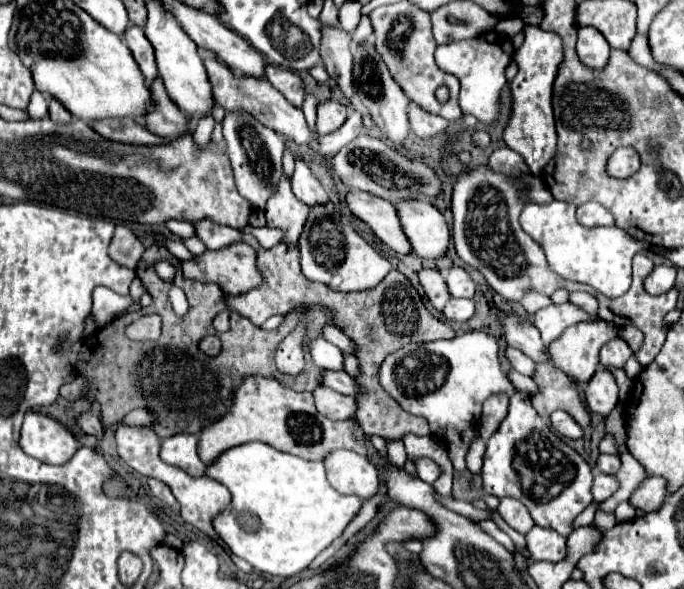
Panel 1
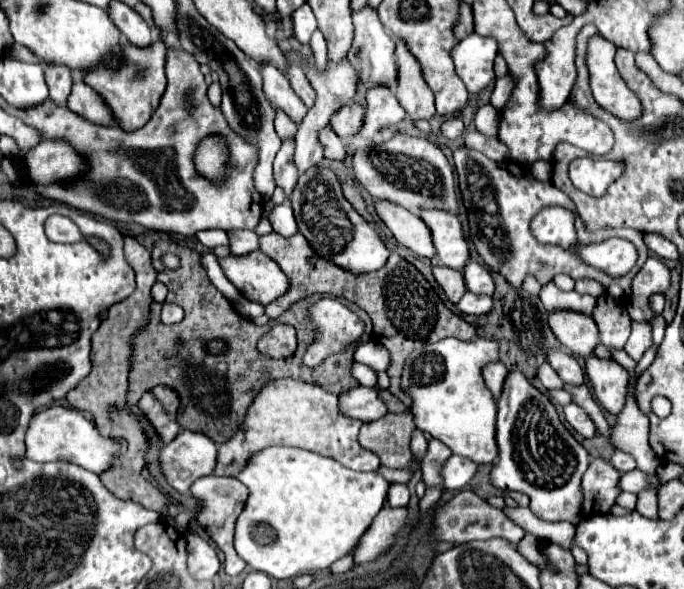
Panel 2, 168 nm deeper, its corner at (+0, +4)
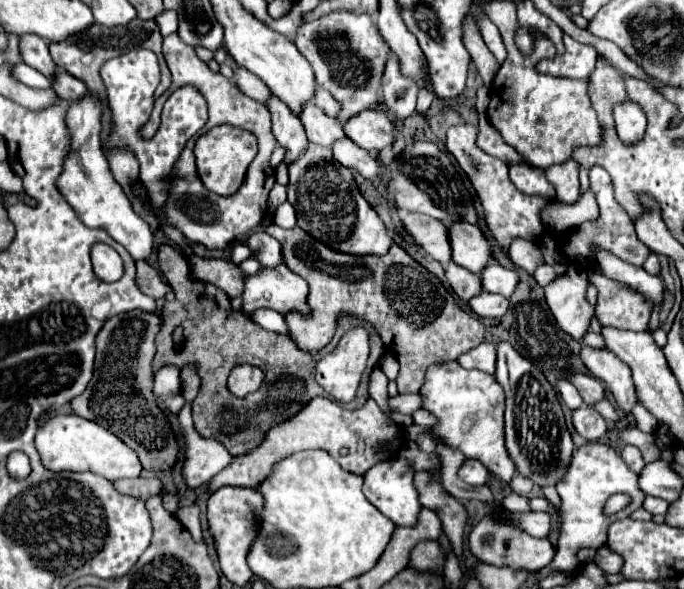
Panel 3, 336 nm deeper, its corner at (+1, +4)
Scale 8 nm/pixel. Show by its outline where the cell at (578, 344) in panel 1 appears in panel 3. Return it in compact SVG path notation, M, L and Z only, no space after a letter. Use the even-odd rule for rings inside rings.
M568 267L564 275L558 275L552 283L544 287L546 303L556 317L558 325L572 335L582 339L590 327L590 317L594 307L586 301L588 275L584 267Z

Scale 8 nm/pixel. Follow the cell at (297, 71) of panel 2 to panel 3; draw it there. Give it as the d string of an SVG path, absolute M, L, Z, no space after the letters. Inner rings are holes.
M322 87L316 89L316 95L314 95L314 105L318 105L326 115L330 117L336 117L340 113L340 103L330 95L326 93Z

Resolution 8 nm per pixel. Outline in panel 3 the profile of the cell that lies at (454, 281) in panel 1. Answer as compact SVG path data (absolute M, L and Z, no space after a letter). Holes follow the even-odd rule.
M492 259L482 273L482 285L488 293L500 293L510 297L518 287L518 273L514 269L502 267L496 259Z

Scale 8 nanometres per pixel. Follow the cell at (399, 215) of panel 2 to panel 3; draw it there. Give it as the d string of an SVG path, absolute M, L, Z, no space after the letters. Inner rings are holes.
M400 213L400 219L406 227L406 231L414 237L414 241L438 263L450 263L452 251L450 251L450 239L448 239L448 227L428 215L422 213Z

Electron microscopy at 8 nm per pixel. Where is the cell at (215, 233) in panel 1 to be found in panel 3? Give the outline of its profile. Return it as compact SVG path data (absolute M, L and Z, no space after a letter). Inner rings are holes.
M254 231L248 237L248 247L252 247L256 259L264 267L276 267L276 265L284 263L282 245L274 237L270 237L266 231Z

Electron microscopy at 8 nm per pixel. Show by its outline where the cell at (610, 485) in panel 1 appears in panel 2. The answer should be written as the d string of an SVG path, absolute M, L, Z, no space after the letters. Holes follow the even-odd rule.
M633 469L633 471L627 471L627 473L623 473L621 477L619 477L619 489L621 491L631 491L631 493L639 493L643 487L647 487L647 485L653 485L653 487L657 487L659 485L659 481L657 481L657 477L649 477L647 473L643 473L643 471L639 471L639 469Z

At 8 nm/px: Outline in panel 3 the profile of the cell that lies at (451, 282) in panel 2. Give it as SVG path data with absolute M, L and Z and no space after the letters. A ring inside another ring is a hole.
M448 263L446 267L446 279L450 283L450 287L454 289L454 293L458 297L462 297L464 301L476 297L482 291L482 279L480 275L474 275L472 271L456 265L456 263Z

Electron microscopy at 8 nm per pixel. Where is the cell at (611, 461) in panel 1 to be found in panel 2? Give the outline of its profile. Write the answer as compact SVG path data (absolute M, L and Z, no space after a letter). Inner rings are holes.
M615 451L613 457L611 457L611 465L617 469L617 471L631 471L635 469L635 459L623 451Z

